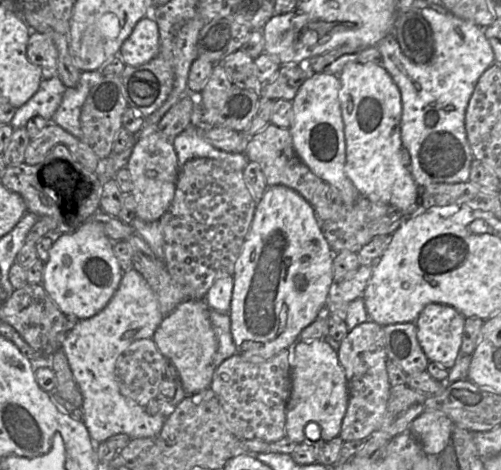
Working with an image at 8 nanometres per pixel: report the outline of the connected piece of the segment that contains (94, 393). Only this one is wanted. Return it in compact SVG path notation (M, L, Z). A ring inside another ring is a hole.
M132 267L123 273L109 303L98 314L77 321L66 334L62 348L83 396L82 422L95 444L121 433L135 439L156 438L161 432L166 416L162 413L149 415L145 407L122 395L115 369L119 356L133 342L153 338L164 317L150 285Z

